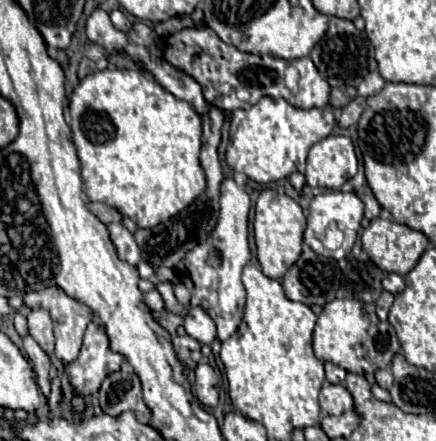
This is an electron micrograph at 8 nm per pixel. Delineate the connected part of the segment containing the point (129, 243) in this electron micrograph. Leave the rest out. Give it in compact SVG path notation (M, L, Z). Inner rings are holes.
M112 222L108 224L108 232L110 232L110 238L118 250L118 256L120 260L124 262L130 262L130 264L138 264L140 262L140 250L134 242L134 236L128 228L124 228L120 222Z

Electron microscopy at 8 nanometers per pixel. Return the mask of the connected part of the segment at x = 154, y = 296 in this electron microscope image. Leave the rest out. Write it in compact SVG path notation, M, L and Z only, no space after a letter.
M157 290L150 291L145 294L144 302L148 305L148 307L154 311L160 311L164 308L164 302Z

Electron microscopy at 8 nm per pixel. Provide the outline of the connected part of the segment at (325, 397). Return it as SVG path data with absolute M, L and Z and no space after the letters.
M324 382L320 390L320 408L324 414L340 416L344 412L350 412L354 408L350 392L342 384L328 384Z

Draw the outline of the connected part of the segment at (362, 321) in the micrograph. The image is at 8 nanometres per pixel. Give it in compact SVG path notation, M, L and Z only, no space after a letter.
M332 300L324 306L314 328L314 354L318 360L332 362L354 374L374 374L380 368L388 368L392 358L400 352L400 342L392 324L382 322L376 316L374 304L362 300Z

